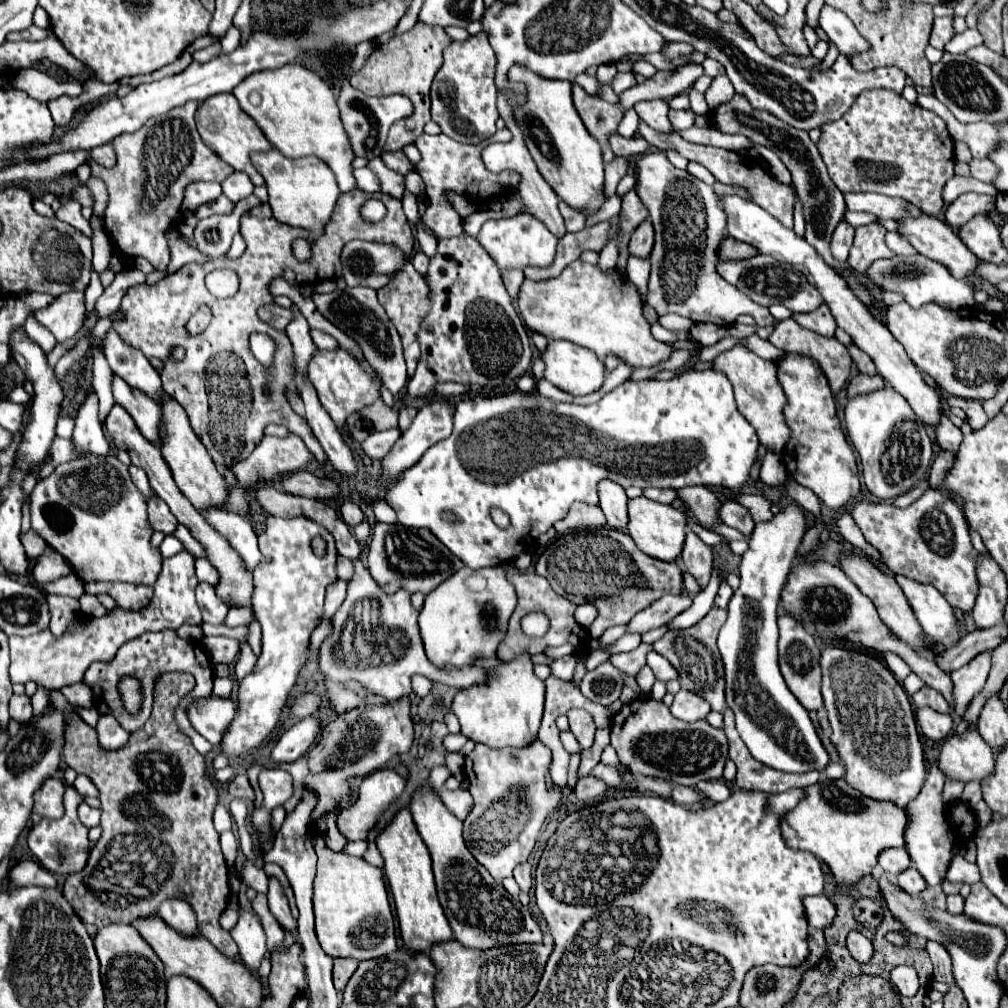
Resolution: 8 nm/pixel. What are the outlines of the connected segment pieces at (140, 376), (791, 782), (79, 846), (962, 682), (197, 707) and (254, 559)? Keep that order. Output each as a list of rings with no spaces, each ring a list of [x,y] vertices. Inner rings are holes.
[[[113,328],[105,334],[105,358],[113,372],[123,378],[131,388],[141,390],[153,402],[163,404],[165,392],[161,388],[159,372],[149,364],[141,350],[127,346]]]
[[[725,708],[723,712],[723,720],[725,720],[725,734],[729,740],[729,758],[735,762],[737,766],[737,778],[735,784],[739,788],[749,788],[749,790],[763,790],[769,794],[779,794],[783,790],[789,790],[793,786],[811,786],[815,782],[819,782],[819,772],[807,772],[807,774],[787,774],[787,772],[779,772],[775,768],[769,768],[761,762],[757,762],[747,746],[743,746],[737,730],[735,730],[735,718],[731,714],[729,708]]]
[[[69,786],[65,790],[65,816],[61,820],[43,818],[27,834],[27,844],[31,854],[37,858],[37,862],[43,868],[55,874],[75,874],[75,870],[83,868],[83,862],[87,862],[87,854],[89,854],[89,840],[87,840],[89,830],[81,824],[77,816],[77,806],[81,800],[73,800],[73,798],[83,798],[83,796],[79,796],[79,792],[73,786]]]
[[[981,652],[963,668],[951,672],[957,716],[963,716],[967,702],[971,702],[971,698],[983,688],[987,674],[989,674],[989,668],[991,668],[991,652]]]
[[[211,694],[205,698],[195,698],[187,706],[187,718],[191,726],[215,746],[223,740],[223,734],[229,728],[235,714],[237,714],[237,708],[231,696],[221,698]]]
[[[203,510],[201,512],[211,526],[221,530],[221,534],[231,540],[231,546],[243,554],[243,560],[247,560],[249,570],[255,568],[255,564],[261,560],[261,552],[257,548],[257,534],[253,532],[251,524],[245,522],[241,516],[231,514],[231,512],[221,512],[221,510]]]

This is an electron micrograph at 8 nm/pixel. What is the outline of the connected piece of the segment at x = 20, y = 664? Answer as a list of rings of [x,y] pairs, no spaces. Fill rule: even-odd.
[[[183,552],[175,554],[171,558],[163,560],[163,570],[159,574],[159,582],[155,582],[155,596],[151,604],[145,610],[139,612],[129,612],[123,608],[111,610],[103,618],[91,618],[91,616],[77,616],[67,632],[61,638],[53,638],[49,630],[43,630],[39,634],[21,638],[21,636],[11,636],[11,682],[37,682],[39,686],[45,688],[63,688],[75,682],[81,682],[85,670],[89,668],[91,662],[95,660],[111,660],[119,646],[123,642],[141,636],[145,632],[159,632],[159,630],[177,630],[183,624],[199,624],[201,614],[199,606],[195,602],[195,560],[193,554]]]

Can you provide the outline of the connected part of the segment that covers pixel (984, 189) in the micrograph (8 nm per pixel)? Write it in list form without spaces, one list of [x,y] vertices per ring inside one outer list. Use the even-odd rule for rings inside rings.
[[[954,175],[943,186],[943,202],[945,204],[951,204],[959,194],[965,194],[967,192],[977,192],[977,194],[997,194],[997,190],[987,184],[987,182],[979,181],[973,177],[961,177]]]

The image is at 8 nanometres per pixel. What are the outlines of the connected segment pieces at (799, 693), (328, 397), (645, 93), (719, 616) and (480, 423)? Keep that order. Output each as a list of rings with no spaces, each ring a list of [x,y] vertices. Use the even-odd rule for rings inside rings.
[[[779,614],[777,618],[779,626],[779,666],[781,674],[789,686],[789,690],[795,694],[795,698],[807,708],[807,710],[819,710],[823,706],[821,698],[821,670],[819,670],[819,648],[815,644],[815,638],[803,630],[799,620],[791,614]]]
[[[343,348],[335,350],[335,352],[319,350],[319,354],[315,354],[315,362],[311,362],[311,378],[309,380],[315,386],[323,408],[329,412],[335,426],[339,426],[339,428],[345,426],[345,420],[351,414],[359,412],[361,408],[373,404],[379,398],[377,384],[365,374],[365,370],[359,366],[359,362],[351,354],[347,354]]]
[[[689,64],[679,68],[677,72],[657,72],[653,78],[621,92],[619,104],[627,110],[641,100],[657,100],[657,98],[669,100],[677,94],[687,92],[701,74],[703,74],[701,64]]]
[[[713,608],[695,626],[691,626],[687,630],[675,630],[675,634],[667,632],[663,638],[659,638],[653,644],[653,650],[657,654],[661,654],[663,658],[667,658],[671,662],[671,666],[677,670],[681,686],[687,688],[689,692],[701,696],[711,706],[711,710],[717,710],[717,712],[723,712],[723,708],[725,708],[725,672],[723,672],[721,654],[717,650],[717,634],[725,620],[727,620],[727,610]]]
[[[703,370],[703,372],[685,372],[675,376],[669,382],[661,382],[661,380],[627,380],[621,386],[617,386],[615,390],[611,390],[609,394],[605,394],[597,404],[587,404],[587,406],[579,406],[573,402],[555,402],[551,398],[545,398],[537,392],[507,392],[507,394],[491,394],[491,396],[475,396],[475,398],[465,398],[457,404],[455,408],[455,428],[453,434],[447,440],[437,442],[435,446],[431,446],[423,458],[419,458],[419,462],[411,468],[407,468],[405,472],[401,472],[401,476],[397,480],[391,480],[385,488],[385,502],[395,510],[397,514],[397,522],[403,526],[413,526],[413,528],[431,528],[431,532],[469,568],[487,568],[487,566],[499,566],[503,562],[511,562],[513,558],[517,558],[521,554],[523,546],[529,546],[531,542],[535,542],[541,534],[545,534],[557,520],[563,520],[571,508],[571,504],[575,500],[585,502],[585,504],[599,504],[599,496],[597,496],[597,484],[601,480],[611,480],[611,482],[619,482],[619,486],[629,488],[629,486],[637,486],[637,488],[685,488],[685,486],[727,486],[727,488],[741,488],[747,480],[749,480],[749,470],[755,462],[755,454],[759,448],[759,438],[755,434],[755,428],[739,414],[737,406],[735,406],[735,398],[733,398],[733,390],[731,390],[731,382],[727,382],[725,374],[717,374],[715,370]],[[497,506],[503,512],[509,514],[511,518],[511,526],[507,530],[501,530],[493,524],[489,510]],[[441,510],[451,510],[459,522],[445,522],[441,520]]]

